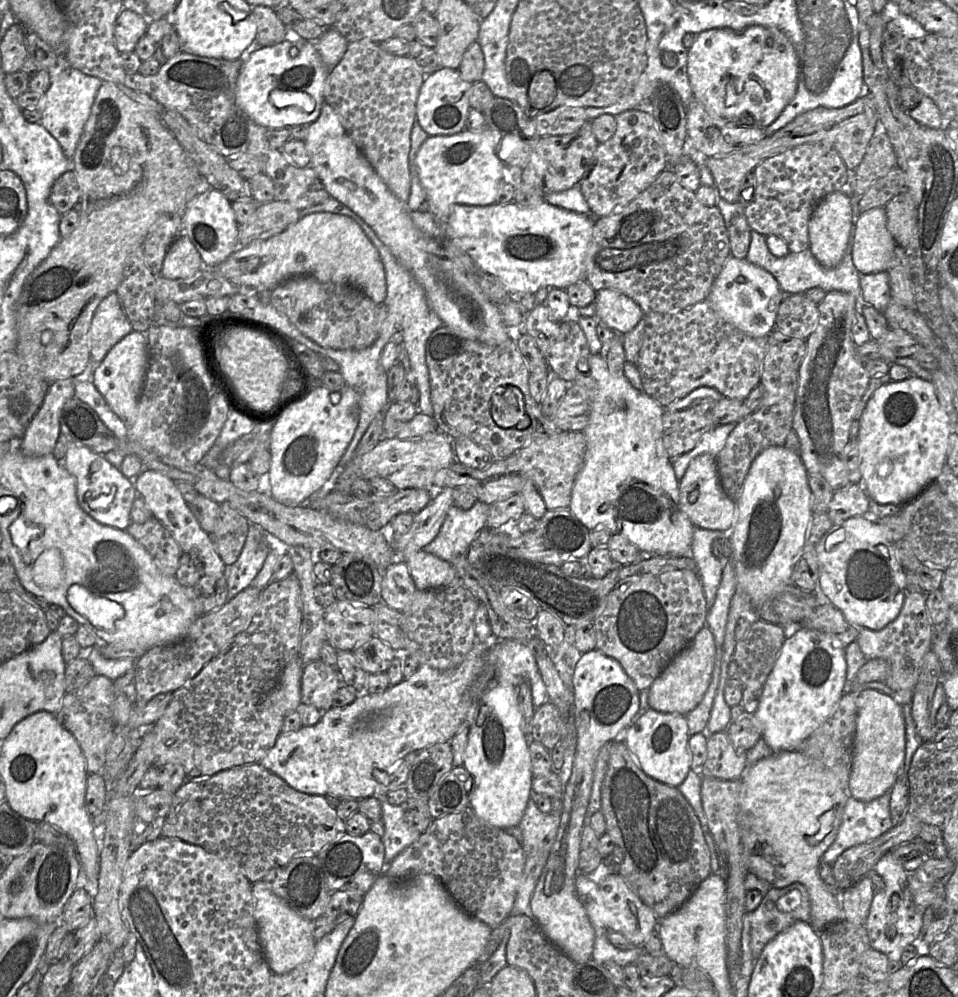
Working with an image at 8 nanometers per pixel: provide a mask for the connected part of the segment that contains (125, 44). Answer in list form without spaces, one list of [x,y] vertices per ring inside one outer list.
[[[123,8],[114,24],[114,41],[117,50],[120,53],[134,51],[139,39],[145,35],[148,23],[147,16]]]

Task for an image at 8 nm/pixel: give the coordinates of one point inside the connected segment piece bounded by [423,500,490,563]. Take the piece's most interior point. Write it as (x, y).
(460, 527)

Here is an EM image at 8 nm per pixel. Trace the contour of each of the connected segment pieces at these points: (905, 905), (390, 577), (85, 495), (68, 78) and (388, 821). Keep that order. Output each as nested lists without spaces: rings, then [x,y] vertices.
[[[891,851],[883,855],[874,866],[873,871],[882,877],[885,888],[882,891],[876,892],[874,895],[866,922],[866,928],[871,949],[885,954],[890,960],[893,970],[894,966],[900,964],[904,949],[919,938],[922,929],[924,910],[916,907],[913,903],[912,895],[908,887],[908,873],[904,869],[903,863],[899,861]]]
[[[397,559],[383,571],[382,601],[402,612],[406,610],[416,593],[416,585],[405,561]]]
[[[67,440],[66,445],[66,455],[58,462],[75,478],[76,494],[81,508],[99,523],[126,531],[132,522],[130,510],[133,501],[138,497],[133,481],[109,463],[105,455],[77,445],[72,440]]]
[[[59,55],[59,64],[49,73],[51,84],[37,104],[37,109],[41,114],[39,123],[58,141],[66,158],[72,161],[103,81],[70,67],[62,55]]]
[[[386,800],[381,801],[384,835],[382,837],[385,862],[388,864],[408,846],[416,842],[420,835],[418,830],[411,828],[405,820],[406,809],[401,805],[392,805]]]

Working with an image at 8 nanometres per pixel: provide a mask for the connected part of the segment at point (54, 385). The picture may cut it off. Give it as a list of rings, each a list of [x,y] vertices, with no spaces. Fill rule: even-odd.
[[[60,379],[50,383],[42,406],[30,420],[22,438],[20,450],[30,457],[52,453],[60,437],[60,415],[63,406],[75,396],[75,379]]]

